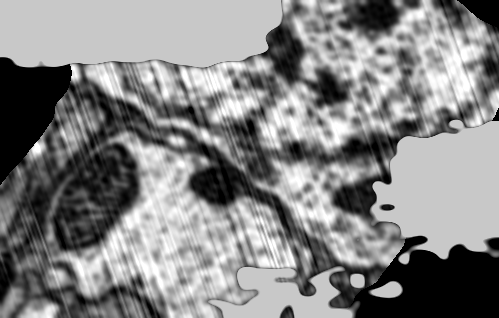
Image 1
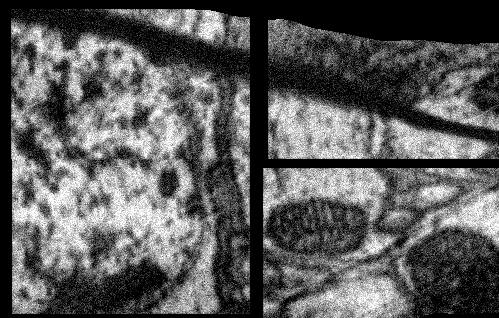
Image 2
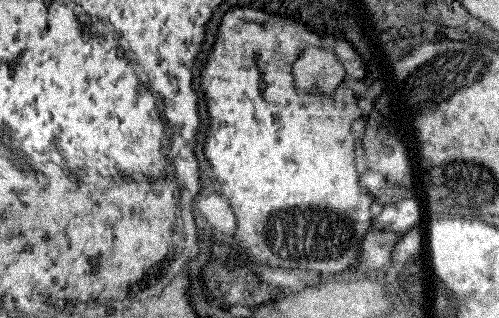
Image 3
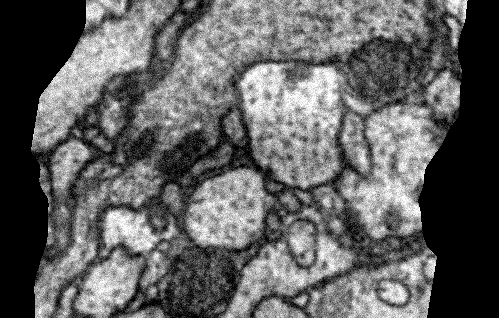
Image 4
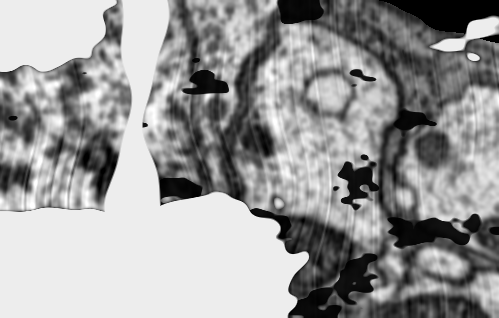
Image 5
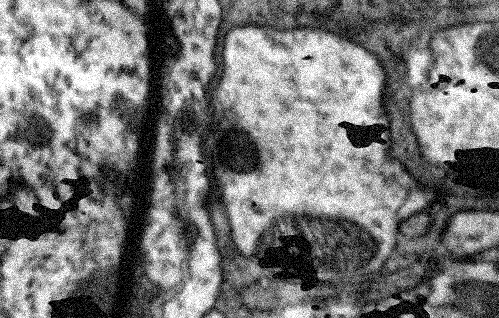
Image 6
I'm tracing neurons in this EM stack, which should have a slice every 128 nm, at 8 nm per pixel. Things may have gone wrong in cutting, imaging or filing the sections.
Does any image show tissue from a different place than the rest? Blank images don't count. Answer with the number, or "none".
4

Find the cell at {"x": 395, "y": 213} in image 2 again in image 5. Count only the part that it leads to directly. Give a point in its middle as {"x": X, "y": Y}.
{"x": 396, "y": 266}

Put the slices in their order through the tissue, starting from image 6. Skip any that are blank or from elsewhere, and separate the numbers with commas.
6, 1, 5, 2, 3

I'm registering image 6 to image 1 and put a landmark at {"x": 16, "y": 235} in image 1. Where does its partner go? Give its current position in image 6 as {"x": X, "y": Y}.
{"x": 389, "y": 285}

